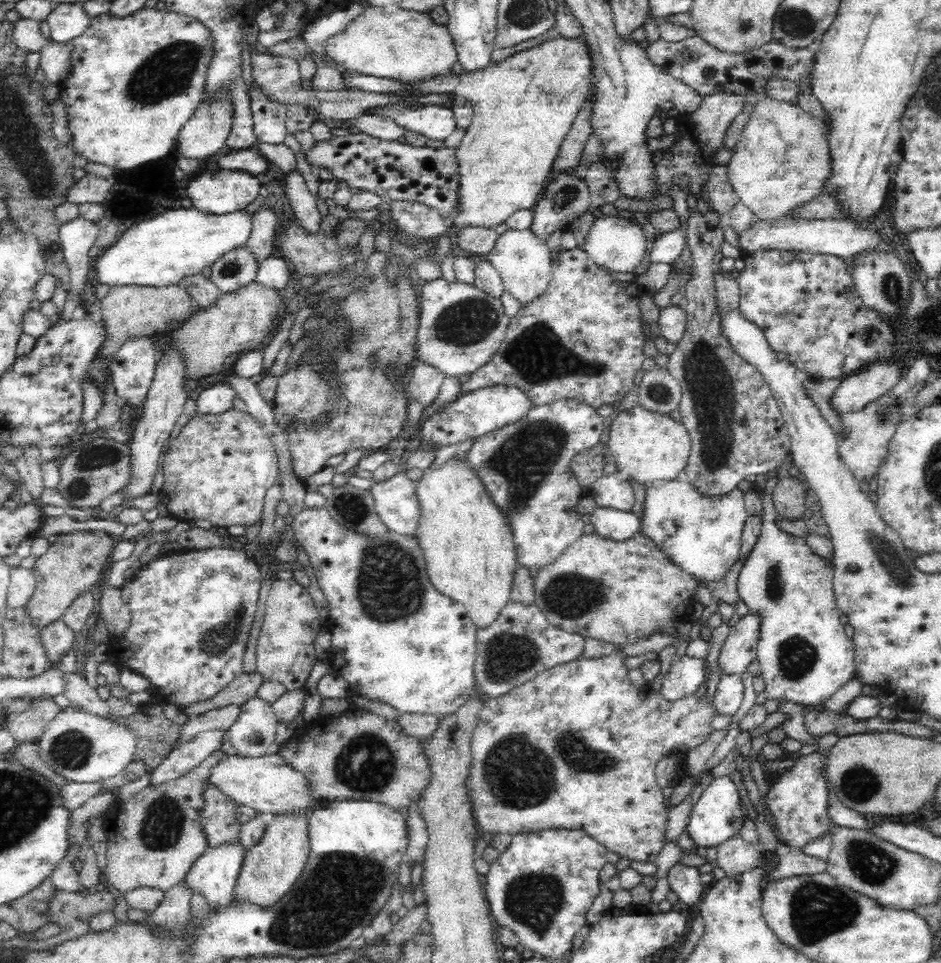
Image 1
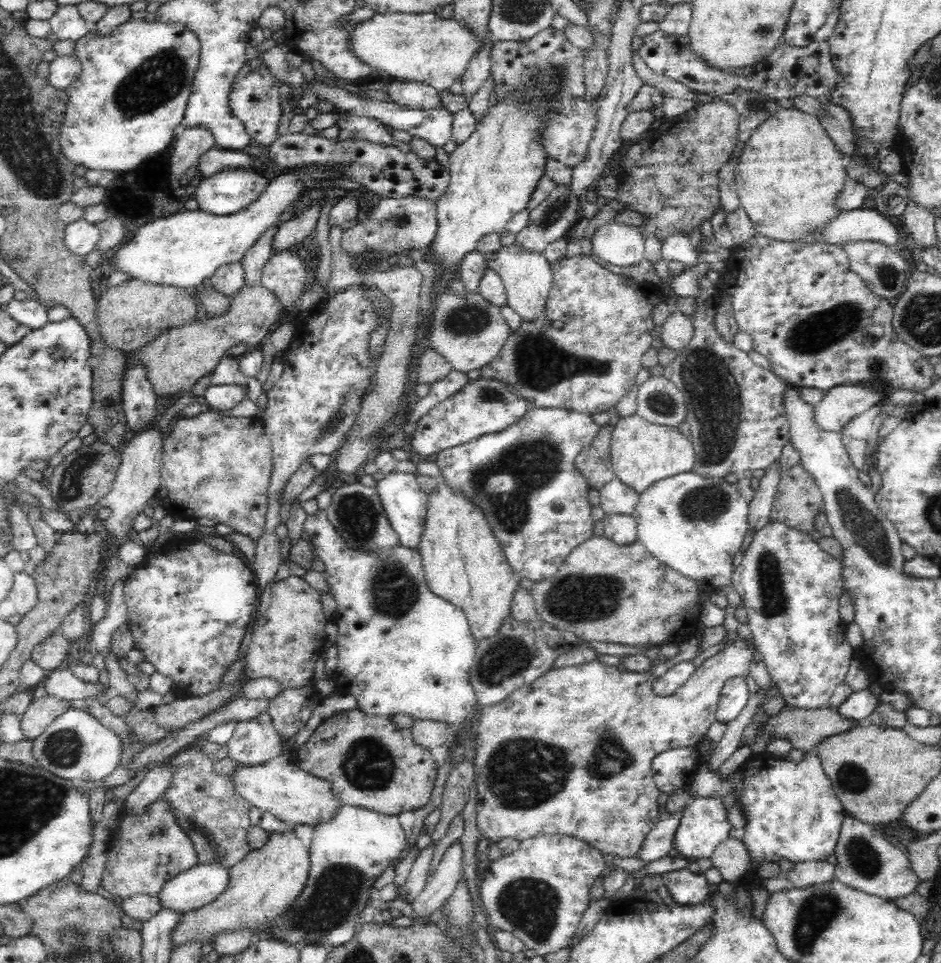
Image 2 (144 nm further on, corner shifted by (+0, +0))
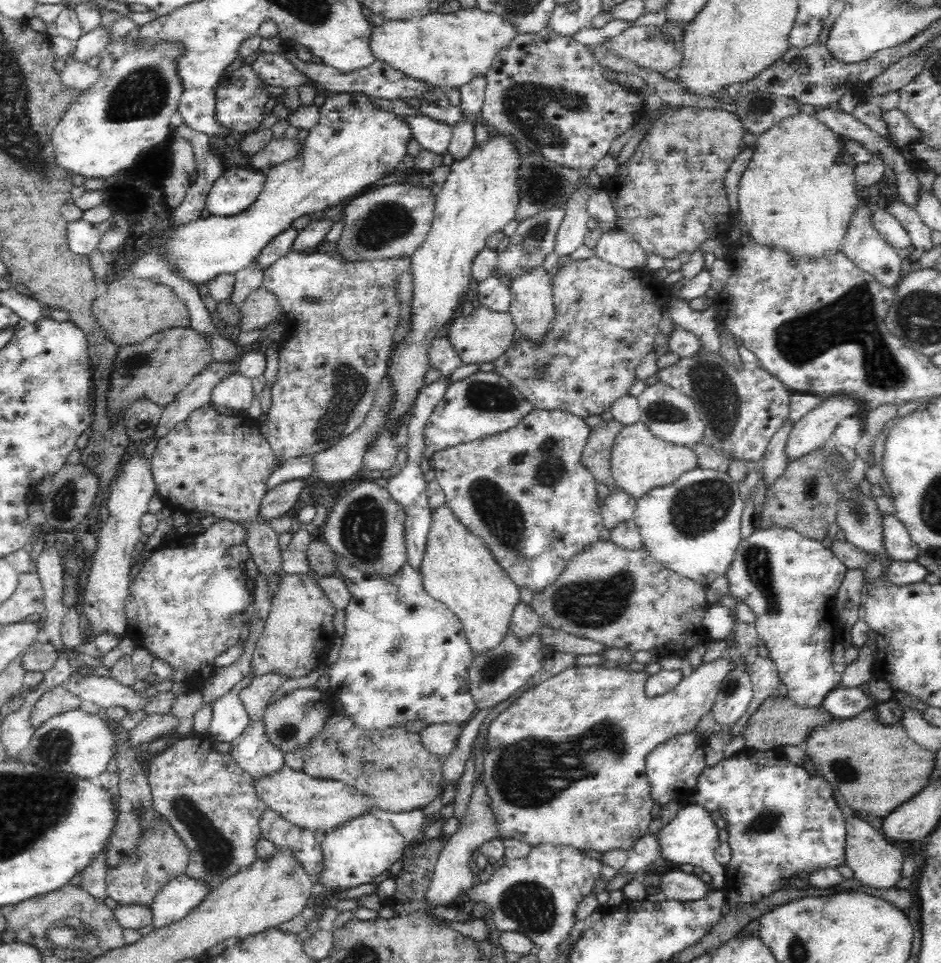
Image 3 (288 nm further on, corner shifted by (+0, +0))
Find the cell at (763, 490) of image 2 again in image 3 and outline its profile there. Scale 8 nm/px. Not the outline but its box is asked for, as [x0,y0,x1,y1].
[764,418,794,490]

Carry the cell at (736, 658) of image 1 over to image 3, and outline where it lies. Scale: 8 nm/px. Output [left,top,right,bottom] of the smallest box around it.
[482,658,736,854]

